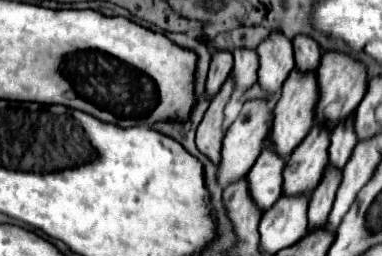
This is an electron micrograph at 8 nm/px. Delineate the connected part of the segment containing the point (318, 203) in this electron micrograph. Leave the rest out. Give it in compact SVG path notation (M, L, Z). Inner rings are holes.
M327 166L315 192L311 192L311 200L309 200L309 224L311 224L311 228L323 226L327 222L327 216L329 216L333 200L335 200L335 192L339 188L339 182L341 182L341 170Z

